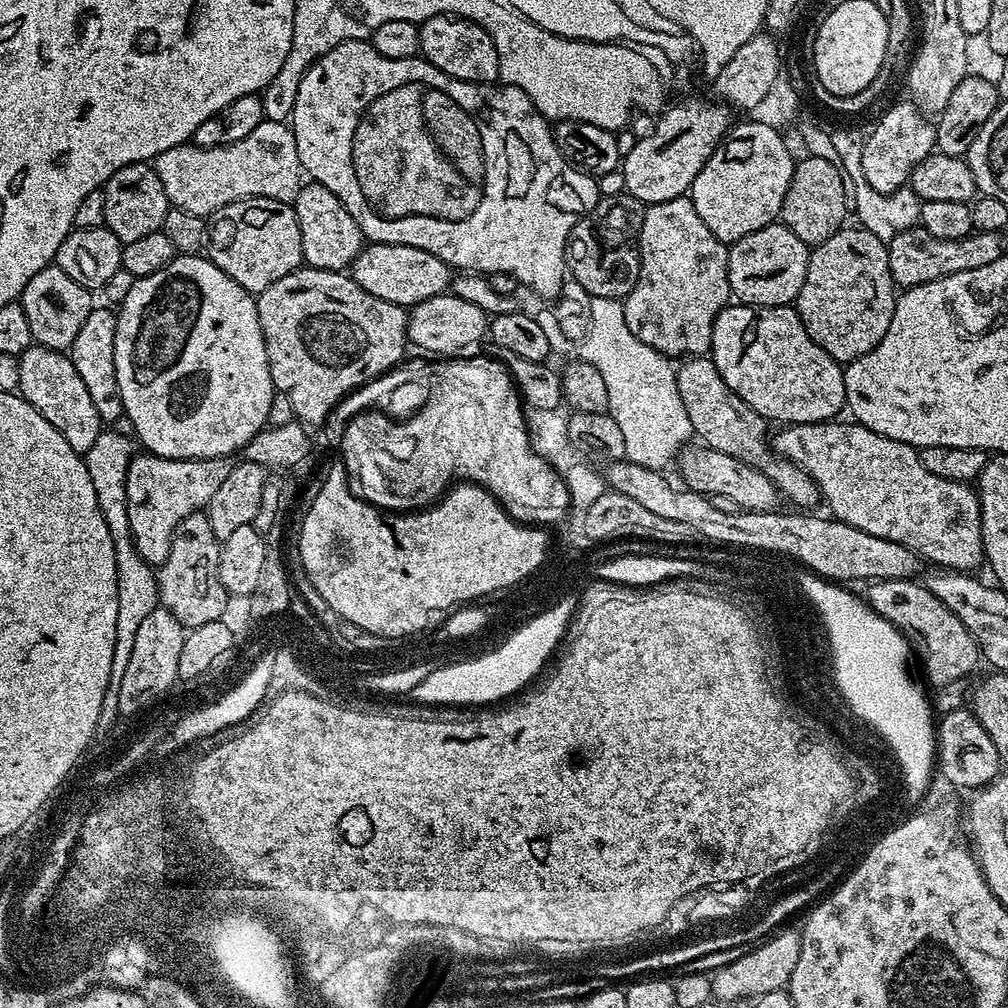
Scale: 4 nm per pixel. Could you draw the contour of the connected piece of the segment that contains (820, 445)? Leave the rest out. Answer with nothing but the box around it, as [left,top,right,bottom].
[770,422,985,573]

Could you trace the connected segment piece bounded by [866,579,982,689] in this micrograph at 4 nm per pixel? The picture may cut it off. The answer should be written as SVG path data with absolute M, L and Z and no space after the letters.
M915 579L910 580L874 580L867 585L866 600L874 600L875 610L882 618L886 618L908 641L911 651L920 659L920 664L924 667L924 676L932 683L933 689L946 686L950 682L958 682L968 678L968 675L976 668L976 663L981 663L980 648L976 644L976 640L970 634L970 630L966 630L966 626L950 609L944 605L938 598L934 598L934 594L930 594L930 590L924 587L923 583L917 582Z

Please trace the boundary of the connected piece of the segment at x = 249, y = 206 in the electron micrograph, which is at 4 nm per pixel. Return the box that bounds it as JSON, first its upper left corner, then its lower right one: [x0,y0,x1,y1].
[206,196,304,294]

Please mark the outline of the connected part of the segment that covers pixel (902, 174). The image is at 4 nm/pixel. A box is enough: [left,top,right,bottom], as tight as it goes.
[862,103,936,193]

